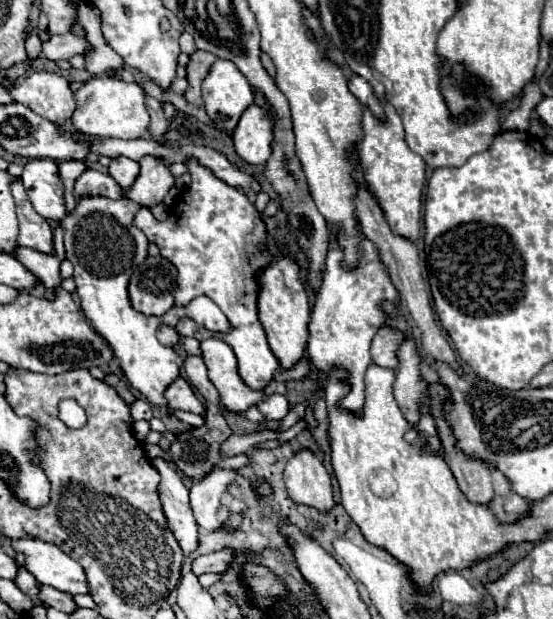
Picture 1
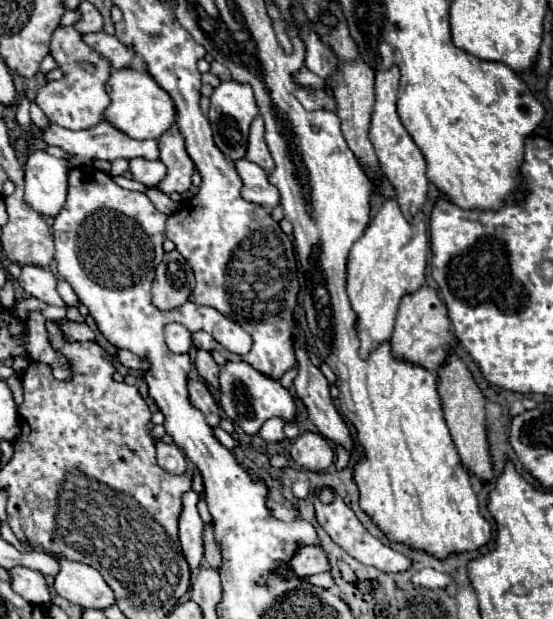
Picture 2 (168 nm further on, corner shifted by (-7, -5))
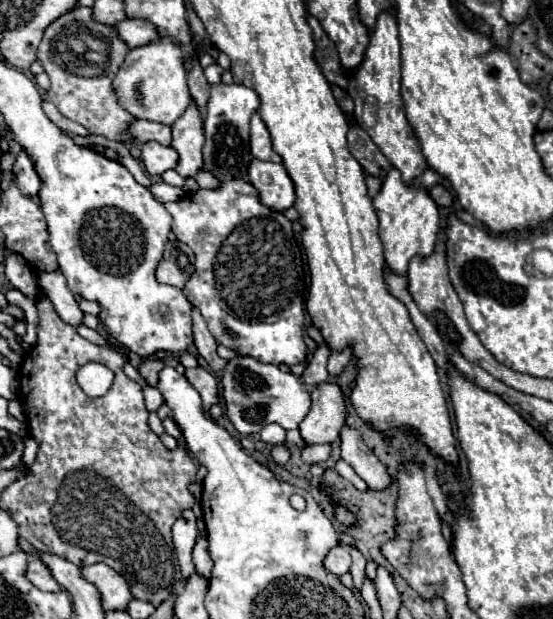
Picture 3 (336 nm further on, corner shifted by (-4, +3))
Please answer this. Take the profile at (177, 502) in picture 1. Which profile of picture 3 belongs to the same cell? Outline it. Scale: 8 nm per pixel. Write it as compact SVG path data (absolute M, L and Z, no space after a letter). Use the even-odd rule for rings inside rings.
M185 510L181 514L181 518L173 524L173 544L175 544L175 552L179 558L183 578L189 578L195 572L195 566L191 560L191 550L193 550L195 538L197 538L195 514L193 514L193 510Z

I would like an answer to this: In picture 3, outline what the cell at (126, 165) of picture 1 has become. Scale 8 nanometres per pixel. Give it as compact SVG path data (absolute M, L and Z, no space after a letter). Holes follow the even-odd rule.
M145 142L141 144L141 160L151 176L163 174L165 170L171 170L179 162L179 154L171 146L163 146L159 142Z

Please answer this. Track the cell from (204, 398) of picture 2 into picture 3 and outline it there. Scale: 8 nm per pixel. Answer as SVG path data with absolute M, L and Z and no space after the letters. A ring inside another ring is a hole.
M187 368L185 370L185 378L189 380L189 384L201 394L201 404L203 410L207 412L213 404L219 402L219 388L217 388L217 380L213 374L209 374L205 368Z

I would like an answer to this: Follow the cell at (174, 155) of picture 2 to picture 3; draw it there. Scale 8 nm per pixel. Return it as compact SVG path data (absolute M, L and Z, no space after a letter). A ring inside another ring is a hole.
M195 102L189 104L185 114L171 126L173 128L173 148L179 152L179 164L177 172L181 176L195 176L201 168L203 160L203 144L205 144L205 132L203 132L203 114Z

